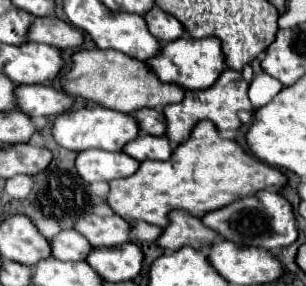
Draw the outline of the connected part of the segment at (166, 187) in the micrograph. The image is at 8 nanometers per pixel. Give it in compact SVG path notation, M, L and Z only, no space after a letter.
M199 121L169 161L143 161L131 177L111 181L107 203L127 221L141 219L165 229L173 209L185 209L195 217L205 217L231 201L239 201L239 197L249 197L263 189L281 189L285 183L287 177L279 169L259 161L237 141L223 139L211 121Z

